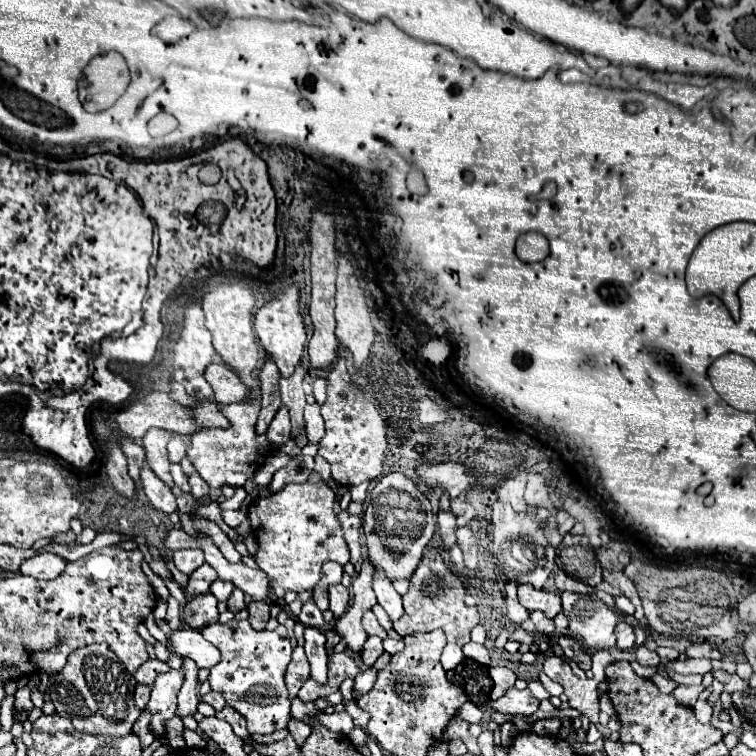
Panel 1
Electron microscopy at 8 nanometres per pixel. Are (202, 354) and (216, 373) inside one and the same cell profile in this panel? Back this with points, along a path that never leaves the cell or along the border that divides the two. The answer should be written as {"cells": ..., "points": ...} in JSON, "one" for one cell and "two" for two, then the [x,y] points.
{"cells":"two","points":[[213,400],[215,397],[214,390],[205,378],[205,372],[214,363]]}

